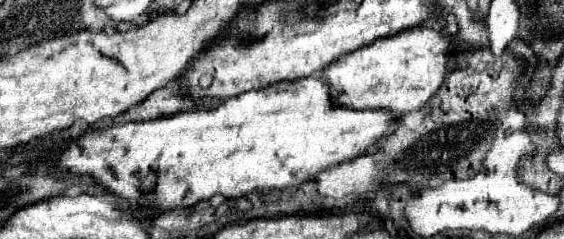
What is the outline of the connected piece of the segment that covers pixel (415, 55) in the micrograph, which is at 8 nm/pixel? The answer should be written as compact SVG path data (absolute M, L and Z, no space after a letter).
M435 24L415 26L391 38L379 38L371 46L359 48L323 70L323 80L331 84L331 96L337 104L349 108L387 108L393 114L419 110L443 86L451 56L459 56L457 44L445 28Z

